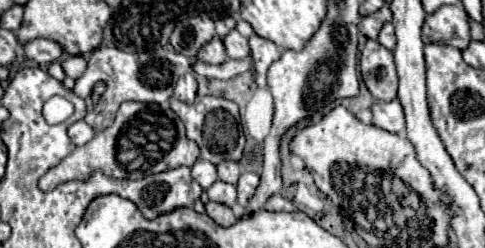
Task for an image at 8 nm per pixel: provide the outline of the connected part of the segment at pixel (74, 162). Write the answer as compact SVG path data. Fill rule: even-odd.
M124 102L116 112L114 122L106 130L96 132L96 136L88 144L78 146L74 152L62 158L56 166L52 166L38 180L38 188L42 192L48 192L62 182L88 178L92 170L102 170L106 176L112 176L112 178L136 180L156 172L164 172L168 168L178 168L178 166L190 168L194 166L198 158L200 158L198 144L186 140L182 120L170 108L162 110L158 104Z

